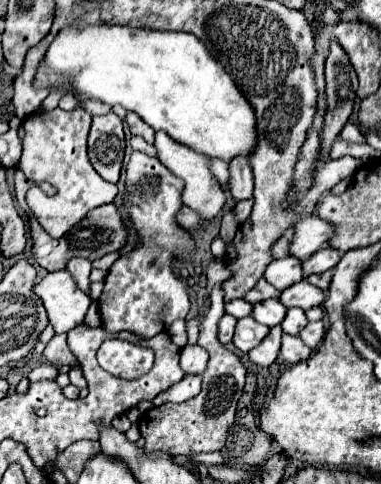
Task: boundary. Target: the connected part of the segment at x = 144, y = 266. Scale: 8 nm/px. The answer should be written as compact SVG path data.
M145 152L131 154L127 164L127 202L123 208L131 214L141 246L119 258L105 280L105 290L99 298L99 316L107 332L119 334L127 330L147 340L187 316L189 298L185 282L179 280L173 268L173 260L179 254L195 250L195 240L175 222L175 214L183 206L181 192L183 182L159 158L151 158Z

